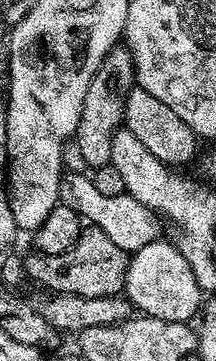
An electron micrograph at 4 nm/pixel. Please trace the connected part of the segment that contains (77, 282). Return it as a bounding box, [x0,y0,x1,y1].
[26,227,128,297]

